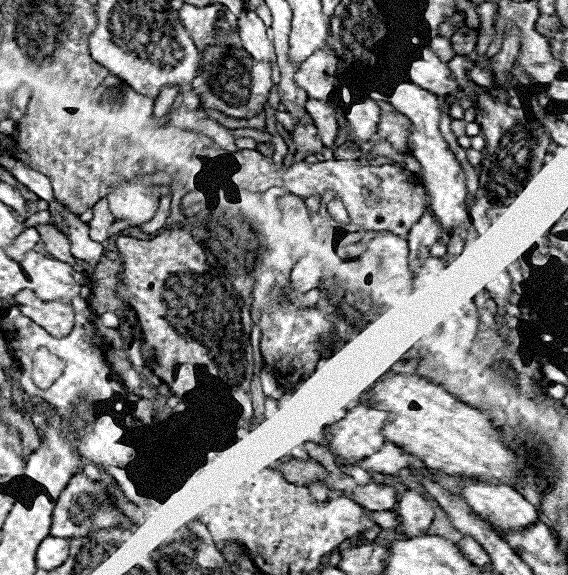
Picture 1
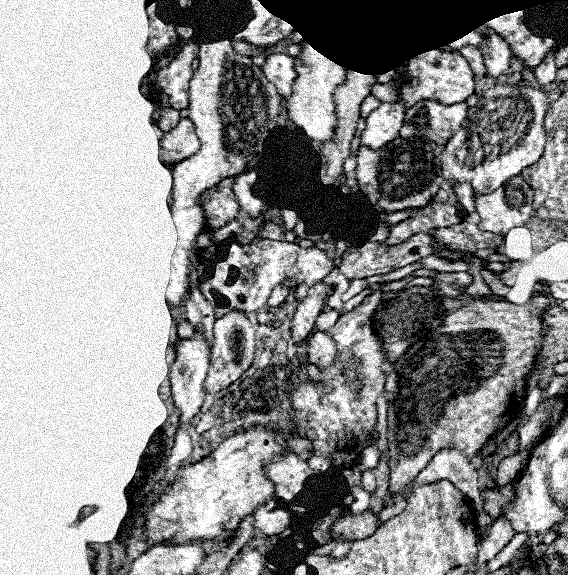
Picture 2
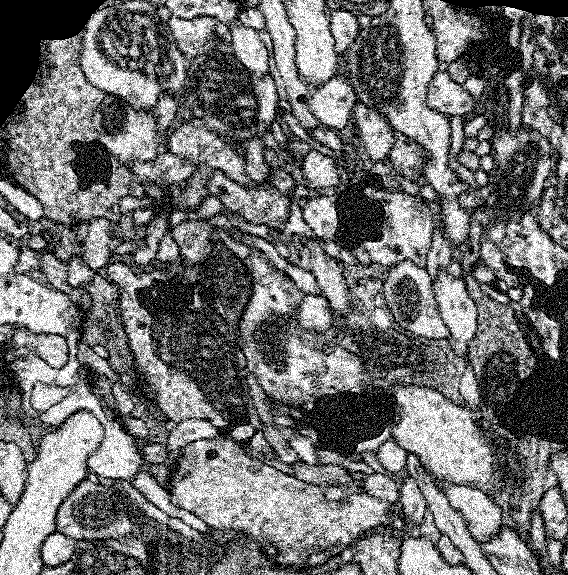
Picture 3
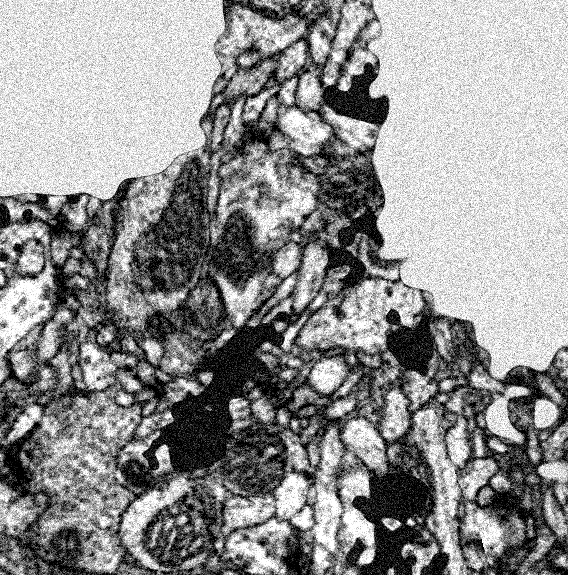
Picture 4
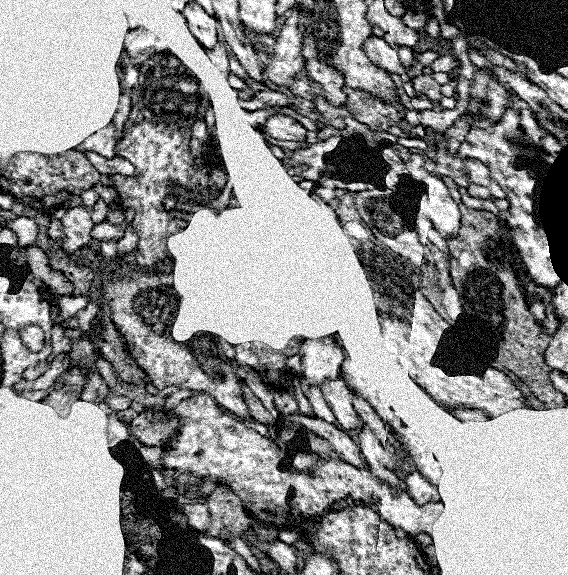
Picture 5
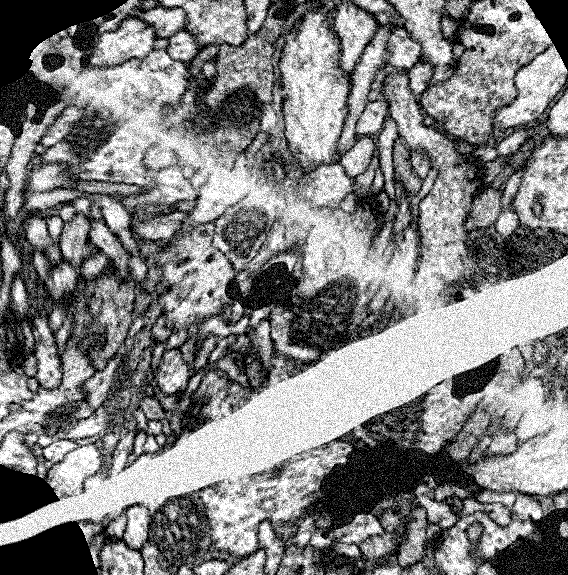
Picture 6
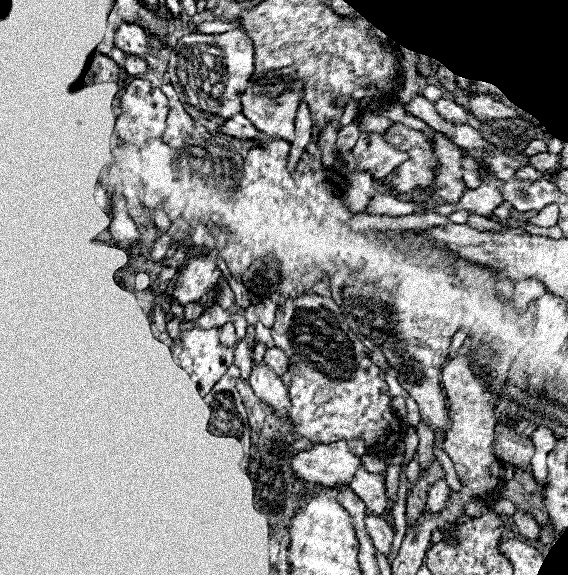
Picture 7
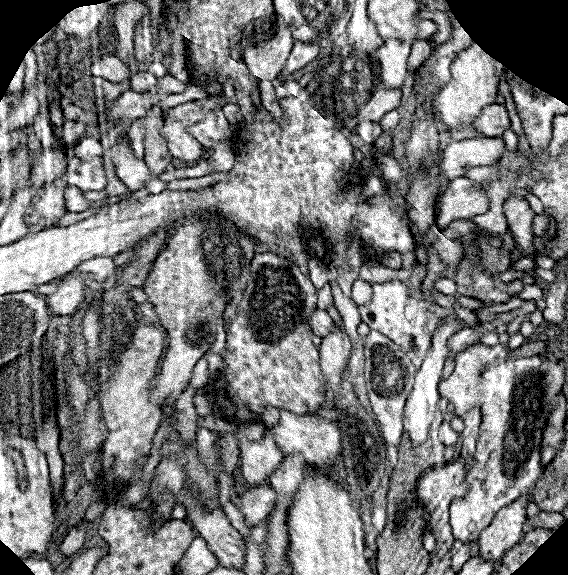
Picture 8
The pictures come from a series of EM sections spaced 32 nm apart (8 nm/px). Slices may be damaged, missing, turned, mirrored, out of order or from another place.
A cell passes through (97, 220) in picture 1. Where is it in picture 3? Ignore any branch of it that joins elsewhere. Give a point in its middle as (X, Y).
(99, 245)

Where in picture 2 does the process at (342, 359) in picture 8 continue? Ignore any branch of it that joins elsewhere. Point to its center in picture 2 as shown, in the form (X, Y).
(302, 322)

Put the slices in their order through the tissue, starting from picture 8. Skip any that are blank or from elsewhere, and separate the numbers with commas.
8, 7, 6, 5, 4, 3, 2, 1

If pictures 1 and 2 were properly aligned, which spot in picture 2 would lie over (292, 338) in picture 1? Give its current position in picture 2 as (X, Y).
(335, 414)

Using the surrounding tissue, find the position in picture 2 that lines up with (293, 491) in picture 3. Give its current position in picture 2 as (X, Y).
(376, 549)

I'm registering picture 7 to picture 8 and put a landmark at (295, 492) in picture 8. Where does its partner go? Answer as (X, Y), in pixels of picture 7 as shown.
(346, 513)

